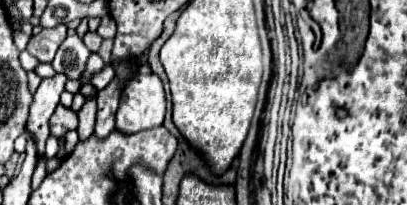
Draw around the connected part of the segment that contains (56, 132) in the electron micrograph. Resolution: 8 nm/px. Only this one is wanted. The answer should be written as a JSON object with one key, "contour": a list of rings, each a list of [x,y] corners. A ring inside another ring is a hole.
{"contour":[[[60,103],[58,109],[50,117],[50,133],[54,137],[62,137],[62,135],[66,135],[66,131],[76,129],[76,127],[78,127],[78,115],[76,115],[76,111],[72,111],[72,109],[68,109],[68,107],[64,107]]]}

